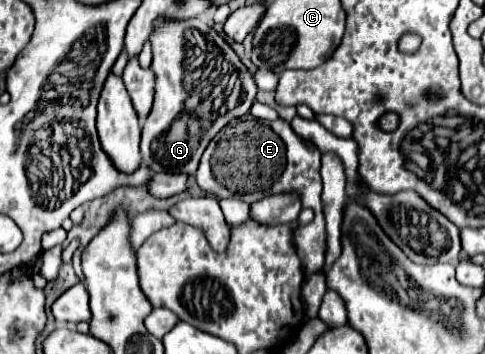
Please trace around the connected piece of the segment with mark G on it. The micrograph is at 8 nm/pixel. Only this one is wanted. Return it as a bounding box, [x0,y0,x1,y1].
[142,18,258,176]

